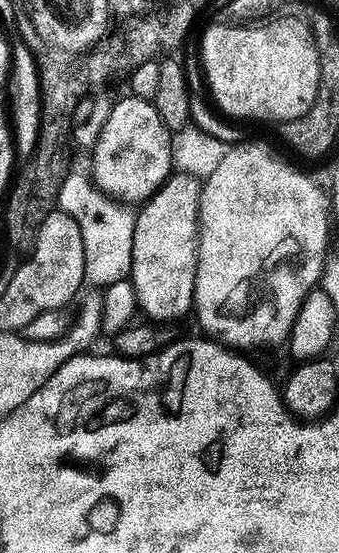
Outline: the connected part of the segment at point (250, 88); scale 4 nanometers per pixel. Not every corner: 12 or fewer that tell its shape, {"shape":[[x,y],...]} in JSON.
{"shape":[[311,29],[204,31],[214,106],[280,125],[321,77]]}

